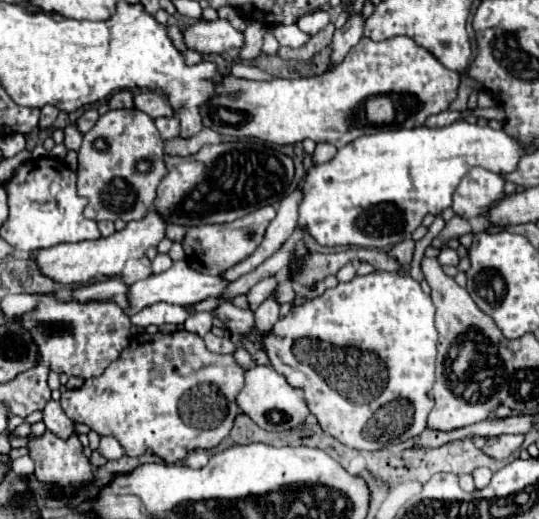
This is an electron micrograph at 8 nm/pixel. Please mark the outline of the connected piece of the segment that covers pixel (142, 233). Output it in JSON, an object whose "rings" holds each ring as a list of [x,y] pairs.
{"rings":[[[151,211],[141,221],[131,221],[123,231],[113,233],[111,237],[101,237],[97,241],[81,241],[81,243],[61,243],[49,249],[41,249],[33,259],[39,271],[57,281],[57,283],[87,283],[99,275],[103,277],[117,277],[129,259],[141,259],[149,247],[157,247],[159,241],[165,237],[167,221],[157,213]]]}

